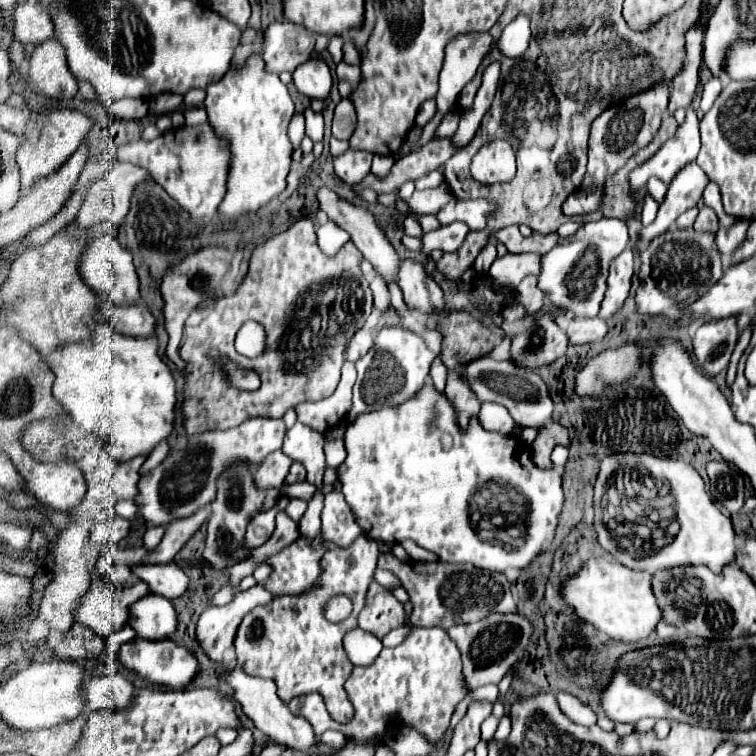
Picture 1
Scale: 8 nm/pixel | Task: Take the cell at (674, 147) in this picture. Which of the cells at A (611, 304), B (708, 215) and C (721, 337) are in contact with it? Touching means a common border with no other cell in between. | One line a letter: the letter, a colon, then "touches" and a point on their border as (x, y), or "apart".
A: apart
B: apart
C: apart

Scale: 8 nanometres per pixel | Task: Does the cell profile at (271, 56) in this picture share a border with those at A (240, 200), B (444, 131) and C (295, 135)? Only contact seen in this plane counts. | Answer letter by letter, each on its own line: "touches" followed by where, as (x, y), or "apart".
A: touches (265, 68)
B: apart
C: apart

